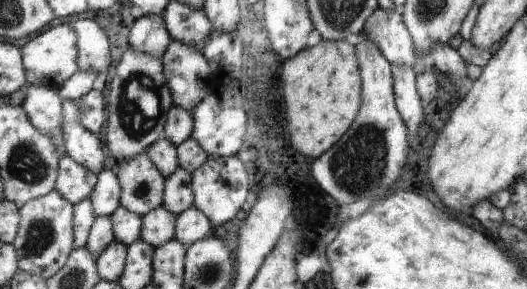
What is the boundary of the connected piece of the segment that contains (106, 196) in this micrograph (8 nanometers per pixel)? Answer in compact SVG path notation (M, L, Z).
M102 168L97 175L97 183L90 195L92 209L97 217L110 217L120 207L120 183L114 170Z

